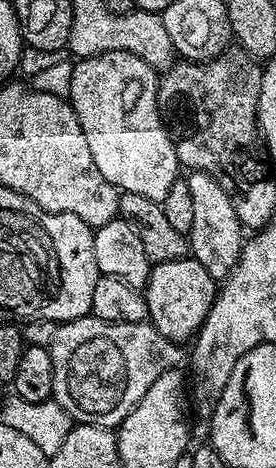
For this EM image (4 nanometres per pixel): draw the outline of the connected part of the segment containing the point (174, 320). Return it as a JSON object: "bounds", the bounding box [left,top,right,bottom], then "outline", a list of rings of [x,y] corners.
{"bounds":[142,258,217,342],"outline":[[[193,258],[161,262],[152,267],[142,294],[147,299],[147,320],[172,342],[190,341],[205,322],[217,295],[217,282]]]}

